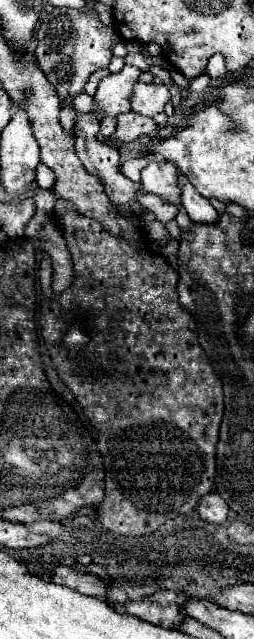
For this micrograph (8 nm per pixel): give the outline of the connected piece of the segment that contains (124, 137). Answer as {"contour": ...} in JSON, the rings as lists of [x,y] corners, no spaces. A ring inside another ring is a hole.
{"contour":[[[134,111],[118,115],[118,127],[116,127],[116,139],[120,143],[130,143],[140,135],[148,135],[152,131],[156,131],[158,125],[144,115],[136,115]]]}

